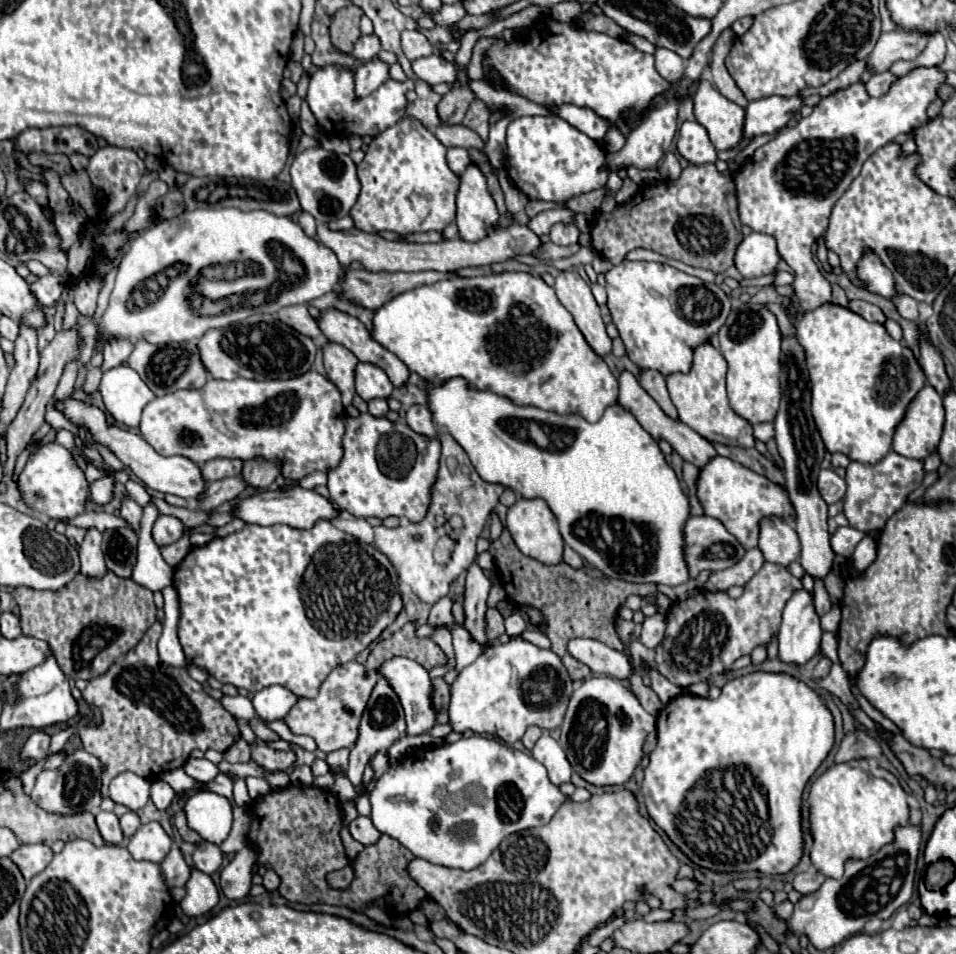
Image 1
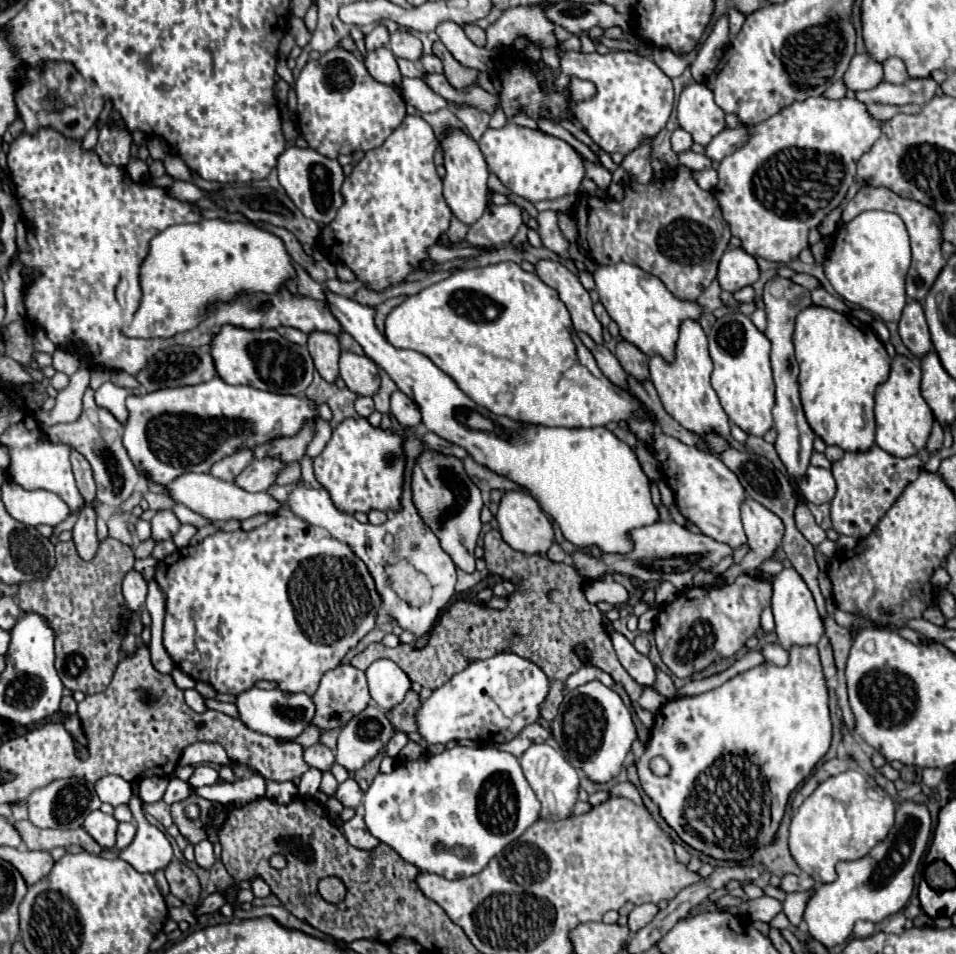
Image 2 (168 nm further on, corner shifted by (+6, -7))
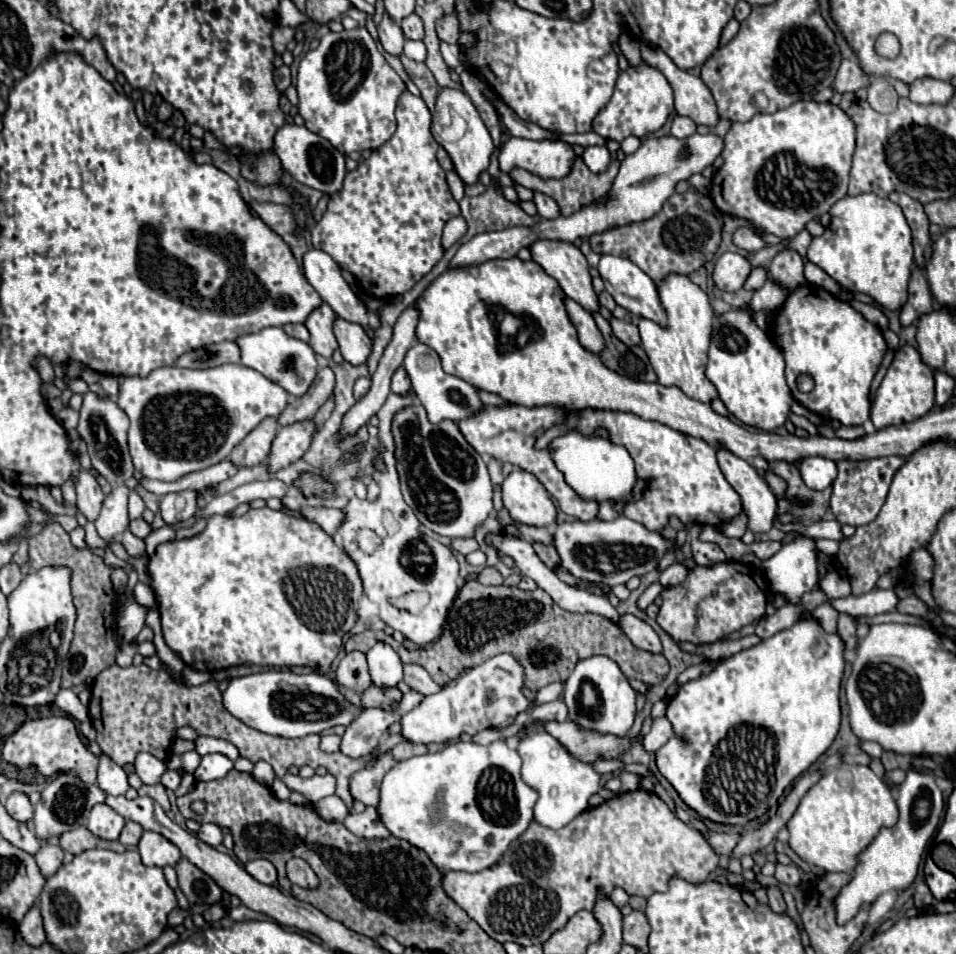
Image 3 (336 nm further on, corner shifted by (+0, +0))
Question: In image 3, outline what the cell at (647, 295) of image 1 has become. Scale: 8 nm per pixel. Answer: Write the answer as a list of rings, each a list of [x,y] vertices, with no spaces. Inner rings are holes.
[[[604,254],[600,258],[600,264],[598,264],[598,272],[606,284],[606,290],[612,294],[612,298],[616,300],[616,304],[624,306],[634,318],[642,316],[642,318],[648,318],[648,320],[654,320],[658,324],[666,324],[666,314],[664,314],[664,308],[660,306],[660,300],[658,300],[658,292],[656,292],[656,284],[654,280],[642,272],[636,264],[632,264],[628,258],[620,258],[620,256],[610,256],[610,254]]]

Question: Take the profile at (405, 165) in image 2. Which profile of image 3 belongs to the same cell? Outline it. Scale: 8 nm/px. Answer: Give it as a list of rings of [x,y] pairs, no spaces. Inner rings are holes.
[[[404,90],[398,100],[396,122],[398,128],[394,136],[378,150],[374,150],[370,158],[360,162],[356,170],[346,174],[342,188],[332,196],[324,216],[312,228],[314,248],[330,254],[342,270],[356,278],[358,288],[362,288],[362,292],[372,298],[404,294],[424,274],[428,274],[444,254],[440,244],[444,224],[460,214],[458,202],[448,190],[446,172],[436,160],[438,142],[430,132],[432,114],[428,112],[424,100]]]

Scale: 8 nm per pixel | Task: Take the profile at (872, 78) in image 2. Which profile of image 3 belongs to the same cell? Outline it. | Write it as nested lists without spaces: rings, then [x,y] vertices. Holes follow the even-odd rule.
[[[850,58],[850,60],[844,60],[836,72],[836,78],[834,78],[834,92],[856,92],[858,88],[862,86],[868,86],[868,76],[862,72],[860,64],[856,58]]]

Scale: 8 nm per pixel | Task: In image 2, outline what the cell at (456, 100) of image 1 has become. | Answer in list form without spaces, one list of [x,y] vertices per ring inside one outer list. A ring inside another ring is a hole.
[[[436,41],[436,43],[434,43],[434,55],[442,59],[442,63],[444,63],[444,75],[446,75],[448,83],[450,83],[454,89],[462,91],[462,89],[470,87],[470,85],[476,81],[478,71],[462,67],[462,65],[450,55],[450,51],[442,45],[442,41]]]

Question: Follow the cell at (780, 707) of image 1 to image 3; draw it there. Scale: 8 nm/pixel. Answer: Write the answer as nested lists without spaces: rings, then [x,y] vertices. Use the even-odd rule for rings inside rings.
[[[800,618],[792,628],[780,630],[774,636],[762,640],[760,644],[756,644],[752,648],[746,648],[746,650],[742,650],[734,656],[718,660],[716,666],[712,668],[712,672],[680,686],[676,696],[668,702],[666,718],[674,726],[674,736],[656,752],[658,770],[668,778],[668,782],[676,788],[680,798],[692,810],[696,810],[700,816],[704,816],[712,822],[724,822],[724,824],[736,826],[736,824],[746,824],[748,820],[760,818],[762,814],[766,814],[772,808],[772,804],[778,802],[778,798],[784,794],[786,786],[790,786],[802,772],[806,772],[828,750],[828,746],[834,742],[834,738],[838,734],[838,728],[840,728],[838,696],[840,696],[840,682],[842,682],[844,666],[846,666],[846,662],[844,662],[844,642],[842,642],[842,638],[836,632],[834,634],[824,632],[816,618]]]

